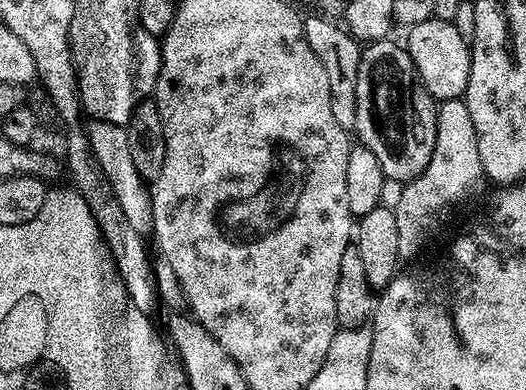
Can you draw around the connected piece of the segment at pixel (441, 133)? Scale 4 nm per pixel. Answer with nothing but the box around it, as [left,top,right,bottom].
[394,98,483,261]

